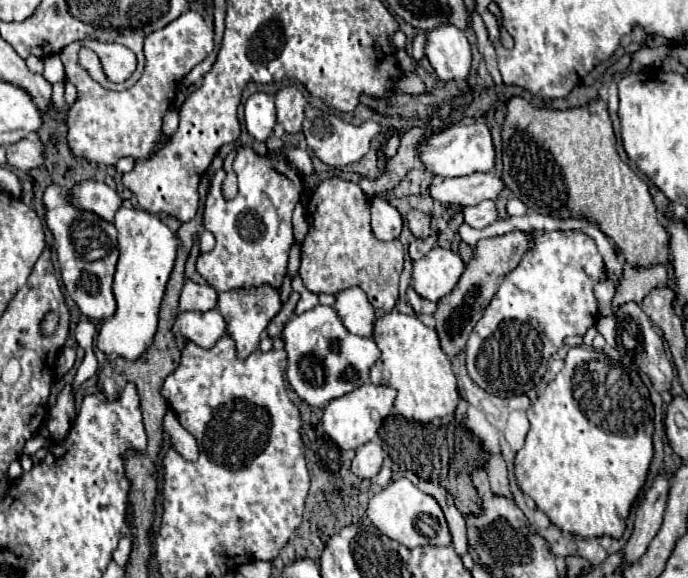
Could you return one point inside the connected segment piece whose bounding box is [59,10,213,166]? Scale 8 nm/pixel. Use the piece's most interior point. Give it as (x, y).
(103, 126)

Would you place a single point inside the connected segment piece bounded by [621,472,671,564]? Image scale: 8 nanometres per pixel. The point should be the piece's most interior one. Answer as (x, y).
(649, 515)

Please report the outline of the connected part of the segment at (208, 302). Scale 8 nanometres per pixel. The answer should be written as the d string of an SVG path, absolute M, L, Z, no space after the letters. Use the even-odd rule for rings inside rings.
M185 280L183 292L179 298L179 308L181 312L185 310L199 310L207 312L217 306L217 292L211 286L201 286L195 284L193 280Z

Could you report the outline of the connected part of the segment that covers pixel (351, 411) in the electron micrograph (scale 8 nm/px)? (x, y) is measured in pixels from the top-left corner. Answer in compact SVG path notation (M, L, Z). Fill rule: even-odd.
M363 384L351 394L345 394L337 400L331 400L323 408L323 430L325 434L343 450L355 450L373 436L377 436L377 430L383 422L383 418L391 412L395 402L395 390L389 386L375 386L375 384Z

